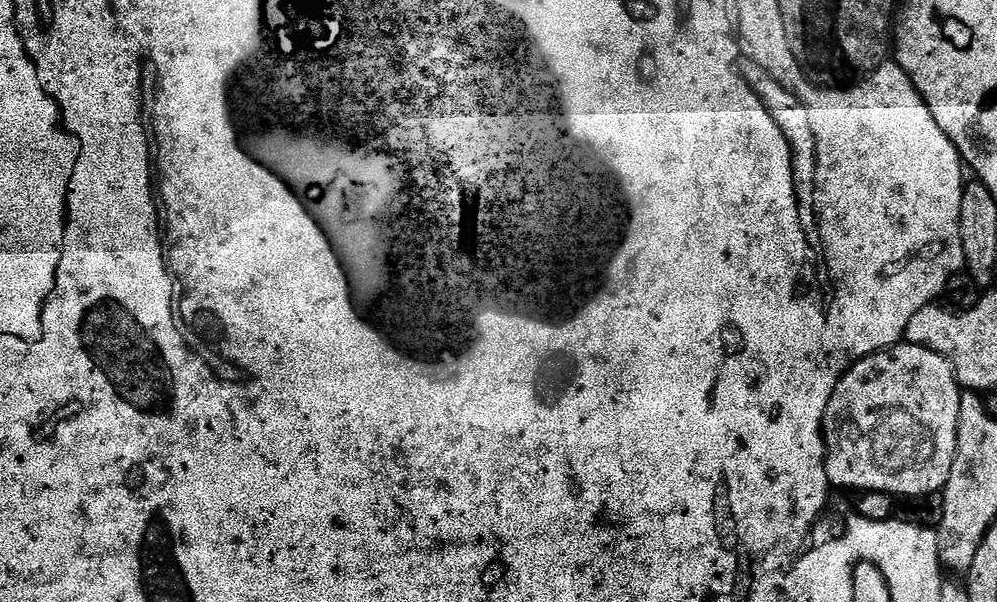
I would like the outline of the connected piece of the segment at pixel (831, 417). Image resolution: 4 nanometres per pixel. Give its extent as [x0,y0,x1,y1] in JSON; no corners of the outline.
[826,342,962,498]

